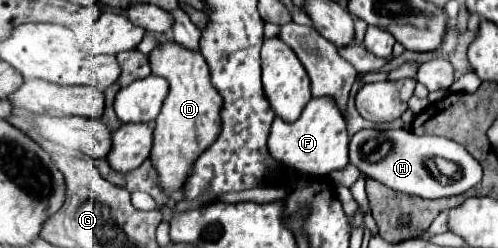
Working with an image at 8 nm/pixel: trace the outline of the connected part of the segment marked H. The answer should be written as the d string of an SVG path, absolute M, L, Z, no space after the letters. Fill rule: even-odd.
M362 129L350 139L350 163L360 169L370 179L384 183L390 189L396 189L406 195L422 197L422 199L440 199L440 197L454 197L462 195L472 189L482 179L480 163L462 147L446 137L436 135L414 135L408 129L394 129L394 131L376 131L376 129ZM384 139L390 143L390 151L384 153ZM430 157L444 157L456 163L462 171L462 179L450 185L442 185L436 181L430 171L424 167L424 161Z

